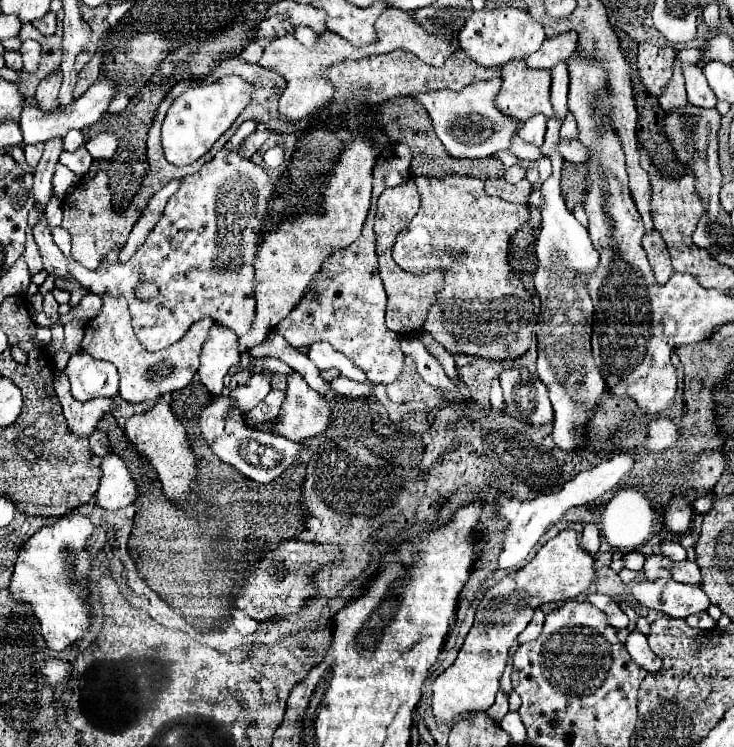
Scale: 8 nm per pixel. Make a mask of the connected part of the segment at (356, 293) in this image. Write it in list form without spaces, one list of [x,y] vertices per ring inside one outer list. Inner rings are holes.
[[[392,144],[378,156],[374,166],[372,204],[360,238],[354,240],[348,248],[340,248],[338,252],[330,254],[328,260],[322,262],[320,270],[310,280],[308,292],[298,304],[298,308],[294,308],[294,312],[290,312],[290,316],[282,320],[282,324],[278,324],[276,328],[276,332],[284,336],[294,348],[310,346],[314,342],[330,342],[338,352],[350,358],[372,384],[394,382],[400,376],[404,362],[404,354],[400,350],[400,336],[384,326],[386,292],[378,276],[373,226],[378,196],[382,194],[382,190],[404,184],[412,178],[410,162],[412,152],[404,144]]]

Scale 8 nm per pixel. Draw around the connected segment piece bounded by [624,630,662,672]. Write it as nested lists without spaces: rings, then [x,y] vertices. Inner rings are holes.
[[[638,630],[630,632],[628,638],[626,638],[626,650],[628,654],[632,656],[632,660],[642,666],[642,668],[648,668],[648,672],[656,672],[656,668],[662,666],[662,660],[650,650],[648,642],[646,642],[646,636]]]

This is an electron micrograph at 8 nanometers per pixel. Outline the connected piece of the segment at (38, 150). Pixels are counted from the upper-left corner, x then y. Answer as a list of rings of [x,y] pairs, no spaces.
[[[42,144],[26,146],[26,148],[24,148],[26,164],[28,164],[28,166],[36,166],[36,164],[38,164],[38,160],[40,160],[40,156],[42,156],[42,150],[44,150],[44,146],[42,146]]]

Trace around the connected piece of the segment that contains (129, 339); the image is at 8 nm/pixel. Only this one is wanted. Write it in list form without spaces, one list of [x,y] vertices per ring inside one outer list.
[[[102,294],[102,310],[96,318],[92,318],[84,328],[84,340],[82,350],[90,352],[94,358],[102,358],[112,362],[118,368],[120,374],[120,396],[126,402],[146,402],[156,400],[162,394],[186,388],[192,378],[196,376],[200,368],[200,354],[202,346],[208,340],[210,328],[214,326],[214,320],[202,318],[186,332],[186,336],[178,342],[174,342],[170,348],[162,352],[146,352],[138,344],[132,326],[130,326],[130,312],[128,312],[128,300],[124,296],[108,296]]]

